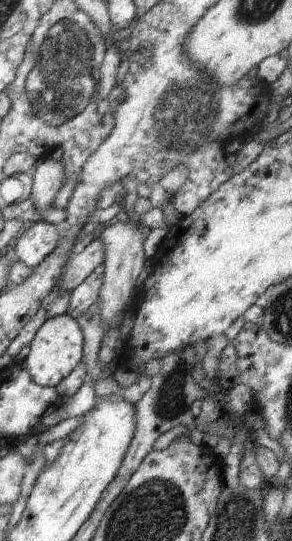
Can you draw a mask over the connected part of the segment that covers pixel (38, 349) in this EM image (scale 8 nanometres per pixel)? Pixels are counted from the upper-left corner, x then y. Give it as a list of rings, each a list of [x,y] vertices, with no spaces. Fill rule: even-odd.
[[[67,313],[48,318],[29,344],[30,351],[21,364],[28,370],[34,383],[42,387],[55,388],[83,361],[85,339],[78,322]]]

